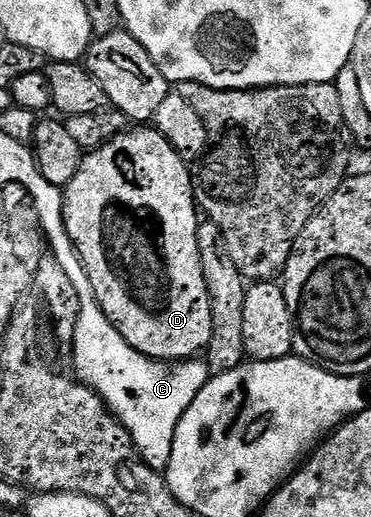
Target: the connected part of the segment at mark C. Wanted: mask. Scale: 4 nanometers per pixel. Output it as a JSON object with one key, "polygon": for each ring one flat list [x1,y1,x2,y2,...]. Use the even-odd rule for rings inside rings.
{"polygon":[[65,235,54,237,51,241,49,238,48,249,60,267,64,267,68,279,72,279,72,287,78,289,82,304,74,336,74,372,89,389,95,389,115,419,126,428,128,435,132,435,146,464,159,471,165,470,170,462,170,448,178,421,184,411,188,411,196,395,200,395,202,388,210,382,212,374,209,365,202,359,167,363,137,353,98,306,72,239]]}

